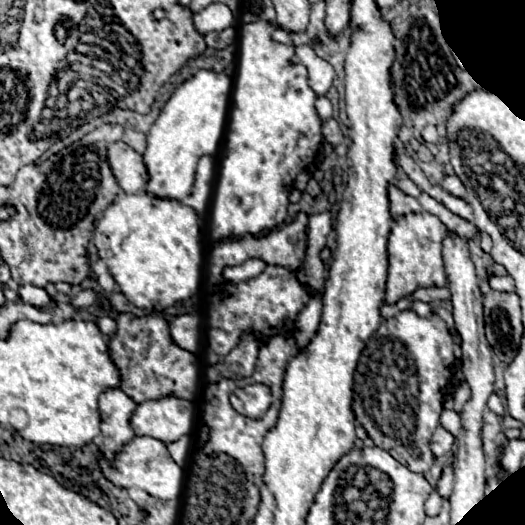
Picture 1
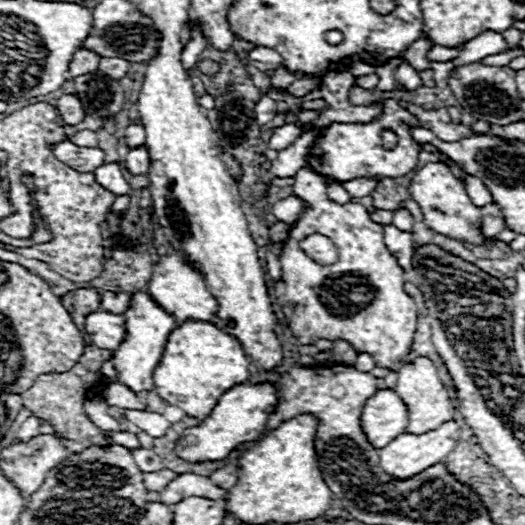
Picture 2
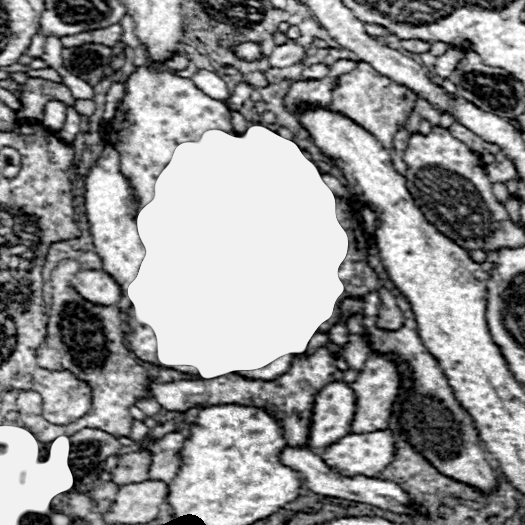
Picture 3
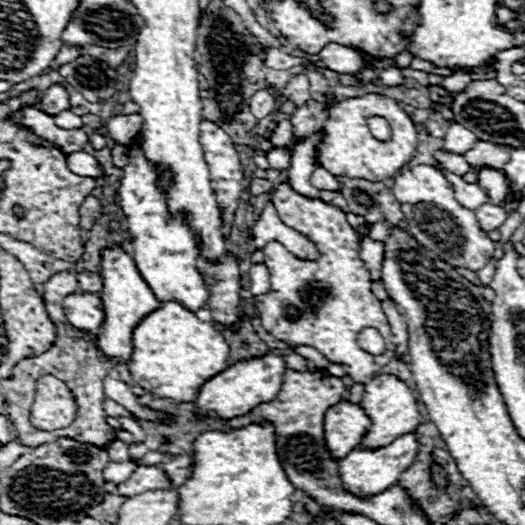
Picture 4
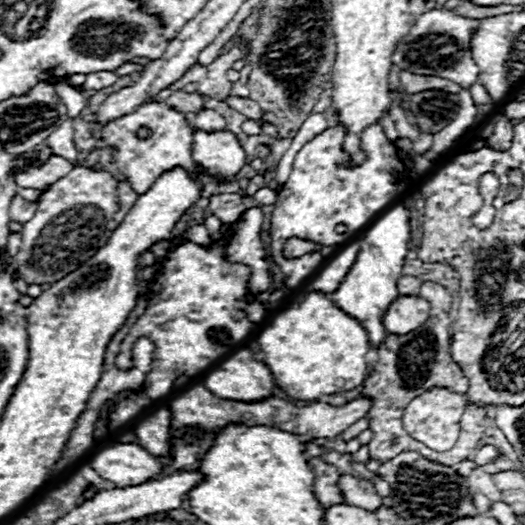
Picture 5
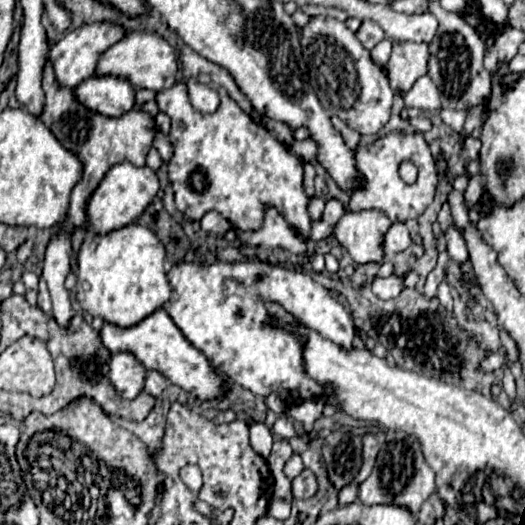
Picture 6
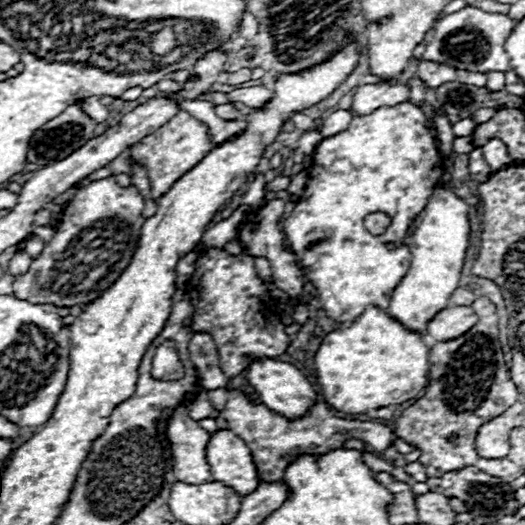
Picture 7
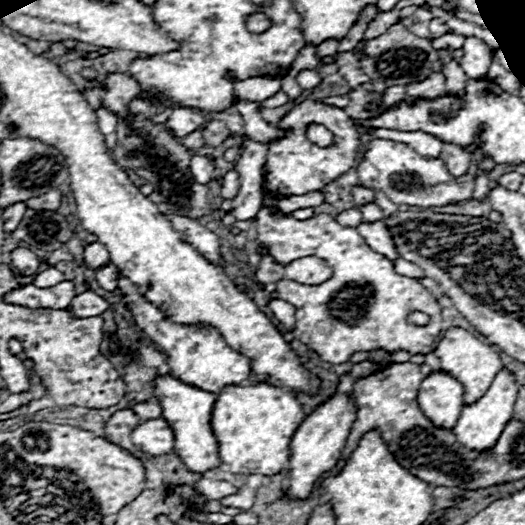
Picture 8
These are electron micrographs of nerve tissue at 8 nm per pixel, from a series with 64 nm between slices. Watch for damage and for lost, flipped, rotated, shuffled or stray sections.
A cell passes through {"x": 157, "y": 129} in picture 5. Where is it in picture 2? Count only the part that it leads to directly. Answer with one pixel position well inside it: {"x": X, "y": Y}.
{"x": 347, "y": 151}

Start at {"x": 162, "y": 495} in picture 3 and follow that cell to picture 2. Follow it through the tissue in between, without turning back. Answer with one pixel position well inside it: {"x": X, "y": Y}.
{"x": 193, "y": 517}

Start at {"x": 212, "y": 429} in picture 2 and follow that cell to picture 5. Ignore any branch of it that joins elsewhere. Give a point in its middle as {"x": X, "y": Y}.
{"x": 230, "y": 372}

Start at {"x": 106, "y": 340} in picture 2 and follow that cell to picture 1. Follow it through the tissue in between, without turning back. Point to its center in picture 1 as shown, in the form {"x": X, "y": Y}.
{"x": 127, "y": 165}

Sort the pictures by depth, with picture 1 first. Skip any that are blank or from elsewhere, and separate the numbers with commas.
1, 7, 3, 5, 6, 4, 8, 2

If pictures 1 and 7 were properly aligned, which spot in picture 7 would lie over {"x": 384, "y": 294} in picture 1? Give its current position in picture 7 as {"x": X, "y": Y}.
{"x": 160, "y": 200}

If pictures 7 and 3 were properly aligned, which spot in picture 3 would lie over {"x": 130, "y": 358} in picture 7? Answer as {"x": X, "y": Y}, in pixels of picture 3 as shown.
{"x": 424, "y": 311}

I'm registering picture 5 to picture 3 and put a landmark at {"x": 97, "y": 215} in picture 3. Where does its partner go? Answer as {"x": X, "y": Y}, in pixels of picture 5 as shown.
{"x": 400, "y": 237}

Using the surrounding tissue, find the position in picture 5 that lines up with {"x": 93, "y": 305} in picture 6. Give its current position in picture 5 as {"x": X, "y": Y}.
{"x": 353, "y": 370}

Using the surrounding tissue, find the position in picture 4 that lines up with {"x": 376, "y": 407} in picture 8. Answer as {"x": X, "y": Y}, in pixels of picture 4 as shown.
{"x": 291, "y": 398}

